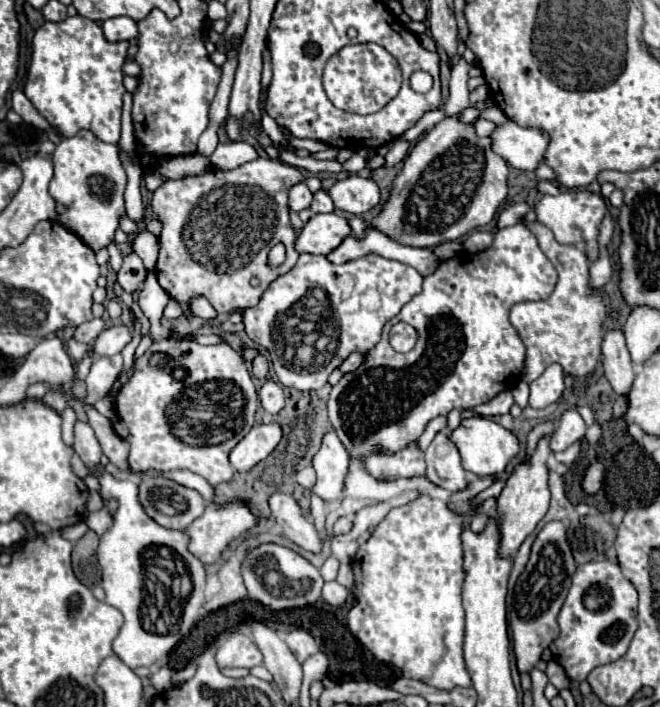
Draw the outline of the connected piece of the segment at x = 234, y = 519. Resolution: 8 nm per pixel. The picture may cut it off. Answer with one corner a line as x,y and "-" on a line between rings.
207,503
205,513
187,529
191,537
189,551
205,565
211,565
221,557
231,539
241,537
243,531
251,529
255,523
253,513
243,503

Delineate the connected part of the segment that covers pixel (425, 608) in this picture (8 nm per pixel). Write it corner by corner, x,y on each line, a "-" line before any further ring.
423,495
407,505
391,509
357,551
355,587
359,589
359,601
347,615
349,631
375,655
375,659
391,663
403,673
403,677
423,681
435,689
471,687
471,677
463,661
465,611
461,589
465,571
461,533
463,517
449,509
445,501

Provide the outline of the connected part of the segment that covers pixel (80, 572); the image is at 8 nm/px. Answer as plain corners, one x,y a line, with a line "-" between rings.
95,531
85,533
73,547
73,571
77,579
93,589
97,583
101,583
101,571
95,557
95,549
99,545
99,535

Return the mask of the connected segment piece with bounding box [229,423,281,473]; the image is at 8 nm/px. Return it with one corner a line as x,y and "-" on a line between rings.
277,423
253,427
231,451
229,461
239,473
251,471
259,461
263,461
281,441
281,427

